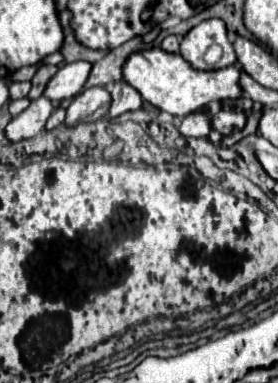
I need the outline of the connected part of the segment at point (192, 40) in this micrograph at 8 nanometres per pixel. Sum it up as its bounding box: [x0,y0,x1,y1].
[181,19,237,69]

